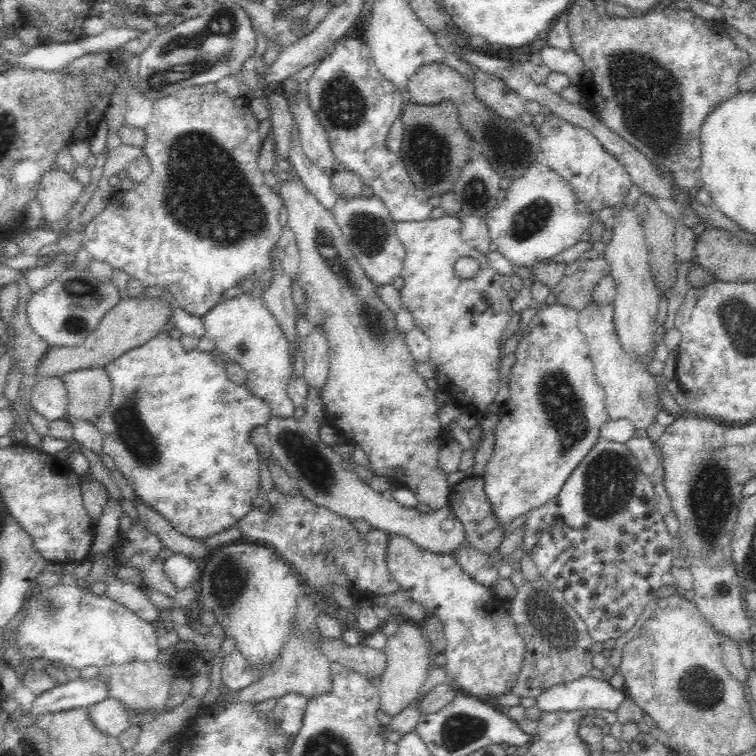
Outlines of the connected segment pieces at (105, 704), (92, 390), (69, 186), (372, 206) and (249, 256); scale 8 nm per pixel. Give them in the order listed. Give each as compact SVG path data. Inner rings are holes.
M108 697L87 708L92 724L109 737L117 737L131 725L128 708L114 698Z
M84 368L60 376L68 389L66 418L90 420L104 412L111 399L108 373L102 368Z
M56 164L43 172L36 198L42 206L43 226L49 228L60 221L75 206L82 189L74 174L60 170Z
M360 195L354 198L340 198L335 205L332 208L335 222L368 278L379 285L392 284L402 272L406 249L398 239L395 221L385 204L376 195Z
M214 83L184 88L172 93L171 96L154 100L152 102L152 119L144 131L146 133L145 144L141 148L144 156L151 163L152 172L144 182L136 183L132 189L125 192L116 191L108 207L104 208L101 214L98 214L90 224L83 228L84 232L81 235L83 258L97 259L100 262L106 262L109 267L126 271L132 278L134 289L151 286L160 289L168 288L172 293L172 300L178 307L201 317L223 300L222 292L226 292L232 286L237 286L238 282L242 282L244 278L251 276L257 280L257 286L263 286L263 288L270 286L272 276L274 276L272 254L274 254L274 246L281 238L283 230L279 224L283 200L276 189L266 185L264 172L258 166L261 154L260 146L262 147L263 143L260 140L260 124L251 110L249 101L250 99L244 96L236 99L228 98L224 93L220 93L220 89Z

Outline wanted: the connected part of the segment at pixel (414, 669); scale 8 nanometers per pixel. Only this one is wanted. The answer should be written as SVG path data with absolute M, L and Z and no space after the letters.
M402 620L398 630L387 639L383 651L388 657L388 662L384 666L384 674L381 676L381 683L378 687L381 699L380 710L384 710L388 716L396 716L416 700L433 667L434 656L420 625L413 624L411 621Z

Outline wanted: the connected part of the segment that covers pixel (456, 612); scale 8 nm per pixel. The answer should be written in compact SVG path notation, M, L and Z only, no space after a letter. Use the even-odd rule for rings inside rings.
M389 534L387 549L387 564L391 578L394 578L401 591L420 602L430 615L436 616L444 626L446 636L445 664L447 678L457 691L481 699L497 698L507 695L515 686L516 678L522 670L524 662L524 640L518 635L513 619L509 615L509 602L501 602L491 594L488 587L473 580L460 564L457 564L455 554L437 554L416 546L403 534Z

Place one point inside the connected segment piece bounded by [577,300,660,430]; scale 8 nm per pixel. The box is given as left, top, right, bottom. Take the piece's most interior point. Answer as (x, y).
(630, 391)

